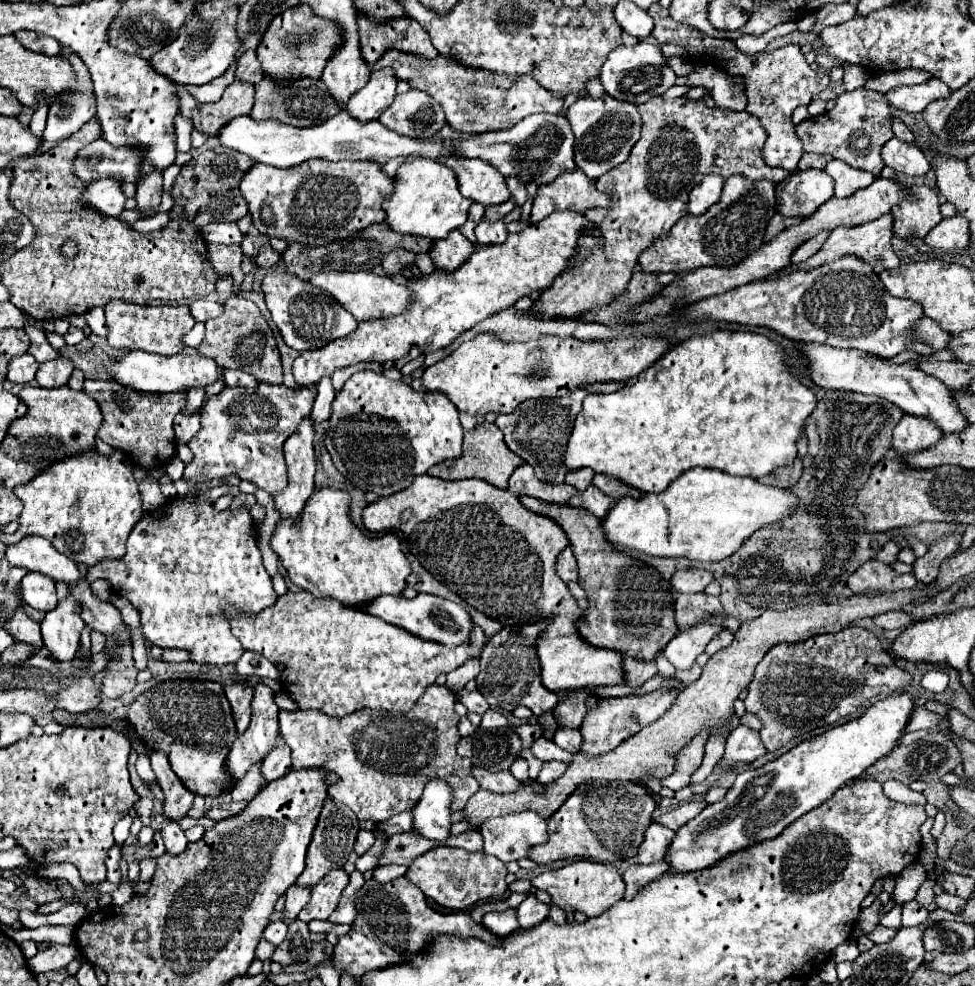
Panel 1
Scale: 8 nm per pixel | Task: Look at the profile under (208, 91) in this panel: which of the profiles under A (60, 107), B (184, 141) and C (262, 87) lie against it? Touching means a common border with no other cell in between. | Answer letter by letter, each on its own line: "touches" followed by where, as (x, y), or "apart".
A: apart
B: apart
C: apart

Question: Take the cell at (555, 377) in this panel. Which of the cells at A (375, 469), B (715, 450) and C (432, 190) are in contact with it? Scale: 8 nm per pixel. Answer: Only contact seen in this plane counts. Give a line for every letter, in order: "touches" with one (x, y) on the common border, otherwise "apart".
A: touches (446, 396)
B: touches (649, 366)
C: apart

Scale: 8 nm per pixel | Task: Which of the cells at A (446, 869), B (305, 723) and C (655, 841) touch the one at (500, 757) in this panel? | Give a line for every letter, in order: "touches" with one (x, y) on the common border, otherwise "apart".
A: apart
B: touches (462, 755)
C: apart

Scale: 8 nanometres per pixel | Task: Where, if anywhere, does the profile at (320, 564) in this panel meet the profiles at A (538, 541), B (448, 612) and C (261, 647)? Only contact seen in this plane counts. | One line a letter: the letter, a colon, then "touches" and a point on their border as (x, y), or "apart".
A: touches (384, 532)
B: touches (380, 595)
C: touches (332, 598)

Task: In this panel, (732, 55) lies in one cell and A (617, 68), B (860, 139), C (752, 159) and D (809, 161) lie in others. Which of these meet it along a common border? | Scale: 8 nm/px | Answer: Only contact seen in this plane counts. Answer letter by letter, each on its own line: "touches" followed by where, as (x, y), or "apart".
A: touches (661, 51)
B: touches (799, 139)
C: touches (764, 143)
D: touches (799, 160)

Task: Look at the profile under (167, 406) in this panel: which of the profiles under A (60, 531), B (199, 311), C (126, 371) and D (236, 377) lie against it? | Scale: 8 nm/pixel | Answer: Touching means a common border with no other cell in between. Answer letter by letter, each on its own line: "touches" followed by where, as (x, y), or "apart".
A: touches (122, 452)
B: apart
C: touches (129, 387)
D: apart

